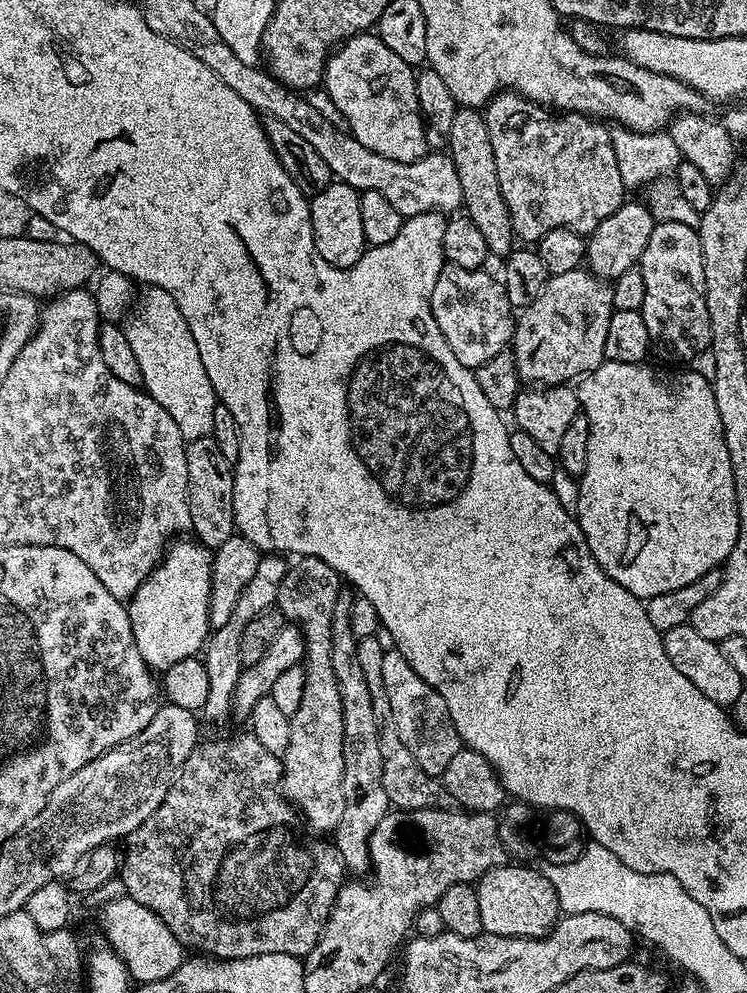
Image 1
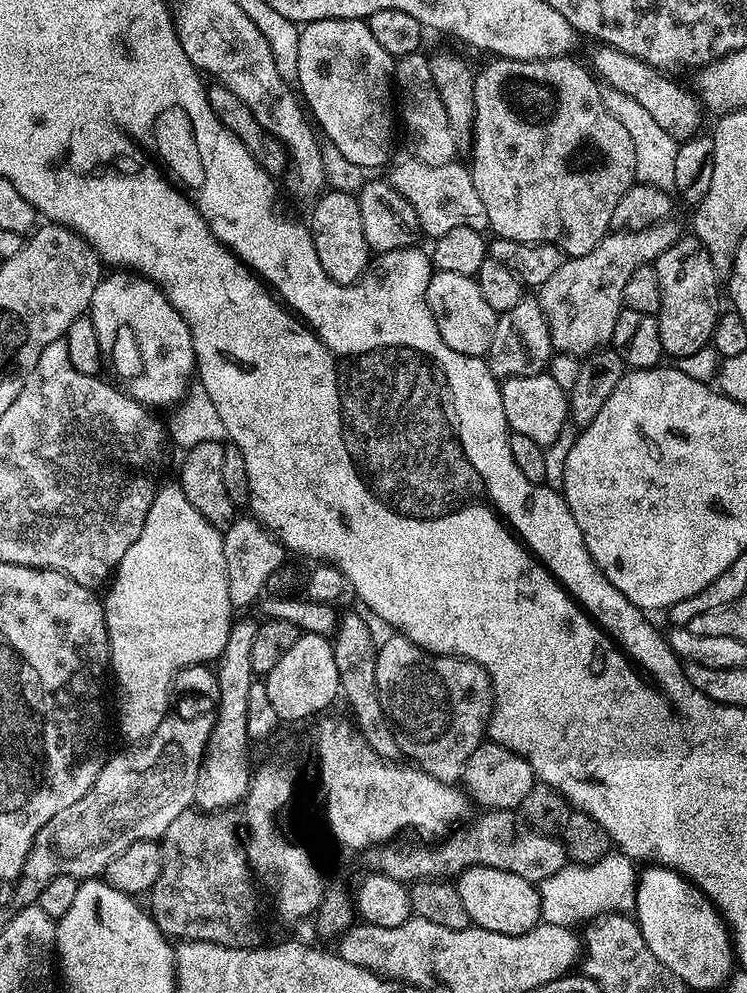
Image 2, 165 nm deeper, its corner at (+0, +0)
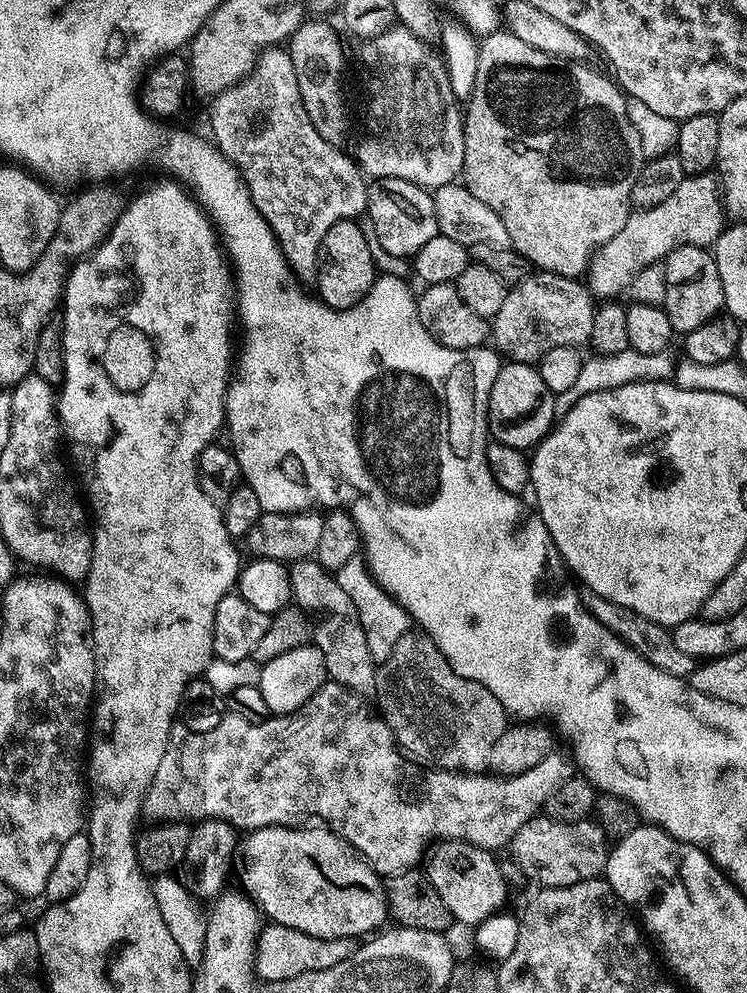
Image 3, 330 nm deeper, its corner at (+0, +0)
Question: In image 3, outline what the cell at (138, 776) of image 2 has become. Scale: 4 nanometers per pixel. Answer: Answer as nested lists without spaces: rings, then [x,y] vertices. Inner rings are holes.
[[[325,682],[316,693],[307,700],[307,702],[298,709],[297,712],[291,712],[288,716],[273,715],[271,718],[264,720],[260,724],[251,724],[246,722],[246,718],[235,714],[224,714],[218,726],[205,727],[203,730],[188,730],[182,723],[176,722],[172,725],[172,735],[168,738],[168,749],[158,762],[156,777],[152,780],[152,785],[148,788],[146,797],[146,812],[160,822],[199,822],[209,818],[227,820],[233,828],[237,830],[253,830],[262,827],[274,827],[276,825],[304,826],[309,823],[308,820],[313,816],[313,821],[327,826],[346,842],[350,842],[360,852],[369,867],[381,878],[397,876],[403,872],[411,872],[417,867],[416,864],[425,859],[426,853],[437,842],[442,840],[461,840],[467,844],[473,844],[479,848],[497,850],[511,843],[511,840],[518,830],[533,816],[537,815],[543,809],[546,798],[562,786],[569,776],[573,775],[574,768],[570,763],[569,757],[560,753],[560,750],[554,750],[538,762],[530,770],[526,770],[517,776],[497,776],[495,774],[465,774],[462,772],[445,772],[429,767],[421,767],[417,761],[409,758],[402,751],[399,744],[396,743],[395,734],[389,730],[388,723],[384,721],[375,711],[372,712],[367,708],[365,701],[346,690],[341,684]]]

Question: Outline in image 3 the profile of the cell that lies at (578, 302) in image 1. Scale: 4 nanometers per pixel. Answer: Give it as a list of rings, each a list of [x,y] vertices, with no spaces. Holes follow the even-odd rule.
[[[712,174],[689,176],[659,206],[633,211],[626,218],[626,226],[596,250],[586,273],[586,287],[593,297],[620,298],[634,282],[638,270],[663,261],[678,246],[698,246],[711,249],[726,227],[720,186]]]

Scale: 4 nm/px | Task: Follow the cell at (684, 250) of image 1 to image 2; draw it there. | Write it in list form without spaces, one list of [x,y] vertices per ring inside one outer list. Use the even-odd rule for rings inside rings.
[[[692,234],[675,240],[654,261],[654,267],[658,274],[658,286],[662,286],[662,306],[658,319],[665,357],[679,358],[709,347],[712,331],[722,311],[722,288],[716,285],[718,273],[702,242]]]

